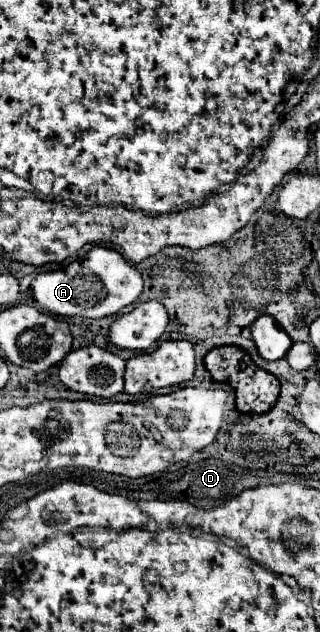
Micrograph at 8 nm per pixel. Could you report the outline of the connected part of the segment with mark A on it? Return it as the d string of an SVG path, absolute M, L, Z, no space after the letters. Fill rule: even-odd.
M96 246L90 250L88 260L76 260L56 272L36 274L32 280L32 296L44 310L58 316L104 318L132 304L140 296L142 284L140 272L130 266L116 250Z

